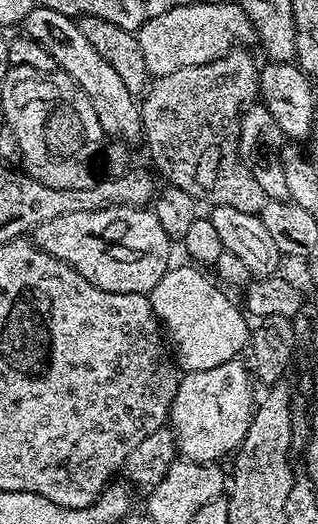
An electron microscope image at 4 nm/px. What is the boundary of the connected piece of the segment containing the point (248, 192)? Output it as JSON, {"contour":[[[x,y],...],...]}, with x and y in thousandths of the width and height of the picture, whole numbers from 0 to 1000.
{"contour":[[[736,95],[638,126],[601,126],[550,134],[550,141],[491,147],[440,193],[450,275],[469,281],[469,298],[484,313],[478,319],[497,330],[506,326],[541,357],[572,359],[623,378],[642,376],[648,366],[670,380],[664,384],[673,391],[739,393],[774,408],[811,410],[827,401],[836,378],[814,347],[789,340],[789,324],[777,324],[777,317],[758,307],[745,265],[764,202],[811,189],[818,166],[814,122],[796,116],[783,95]]]}

